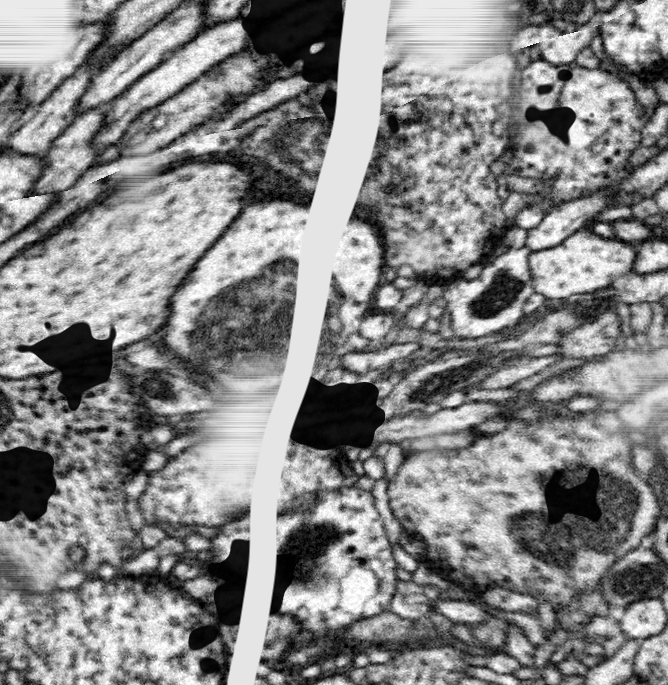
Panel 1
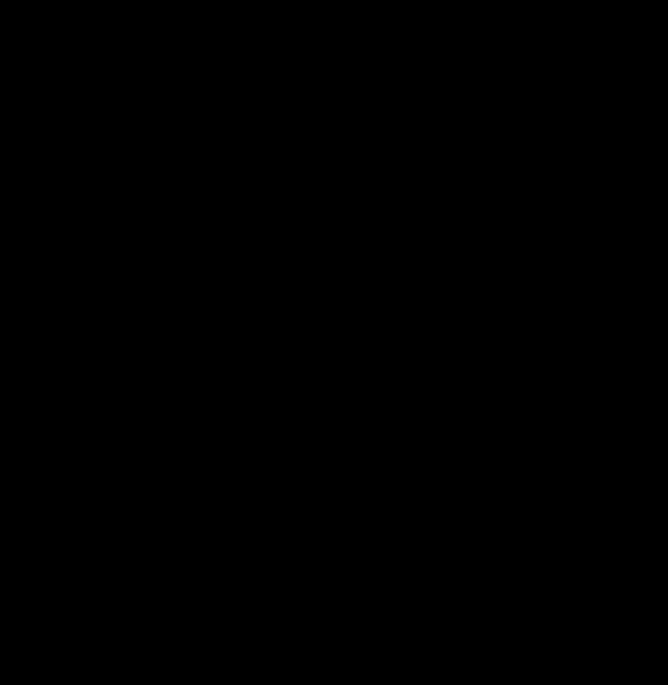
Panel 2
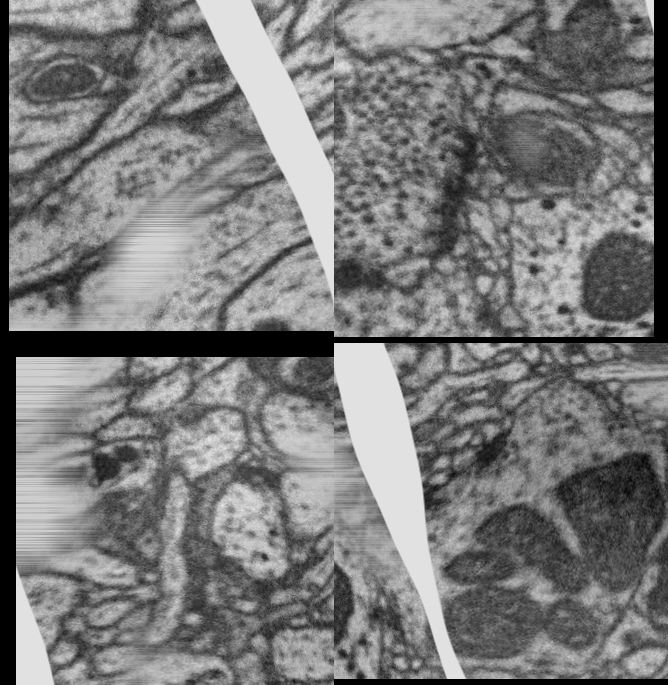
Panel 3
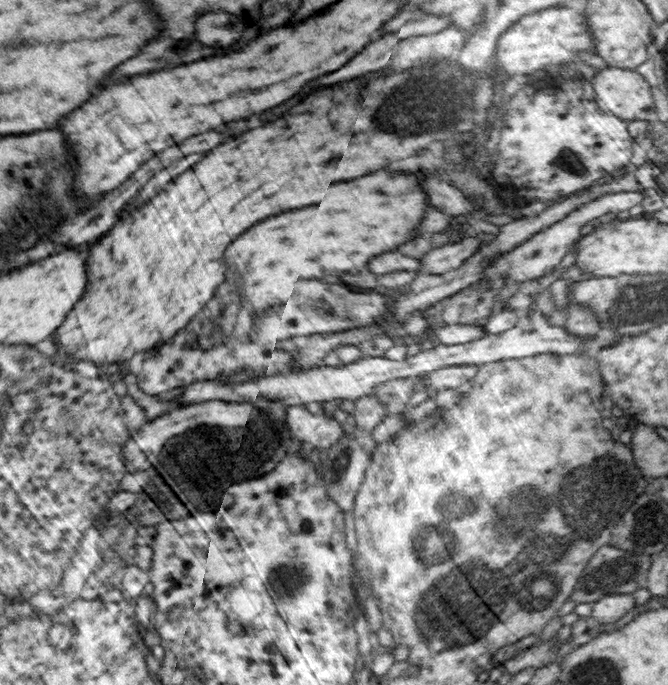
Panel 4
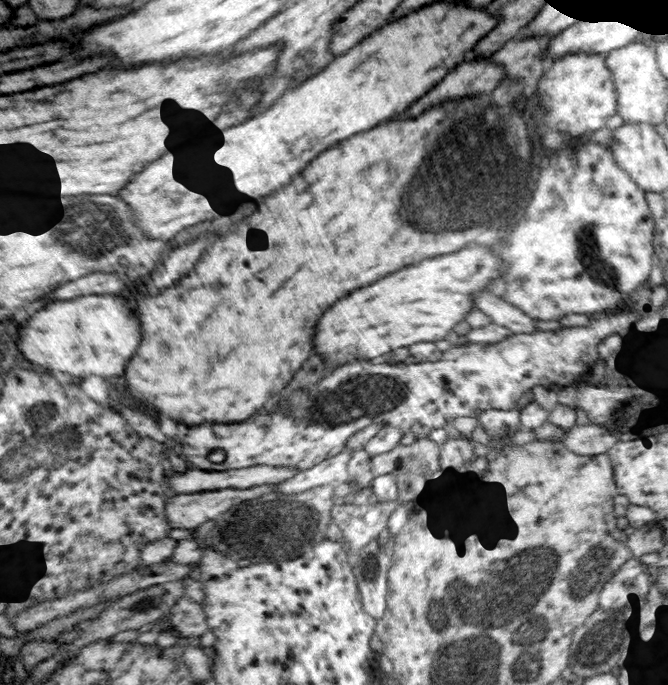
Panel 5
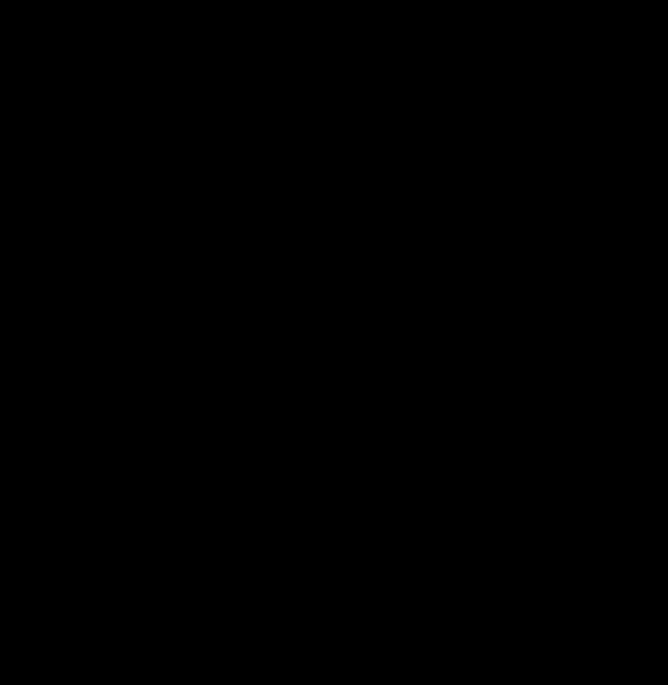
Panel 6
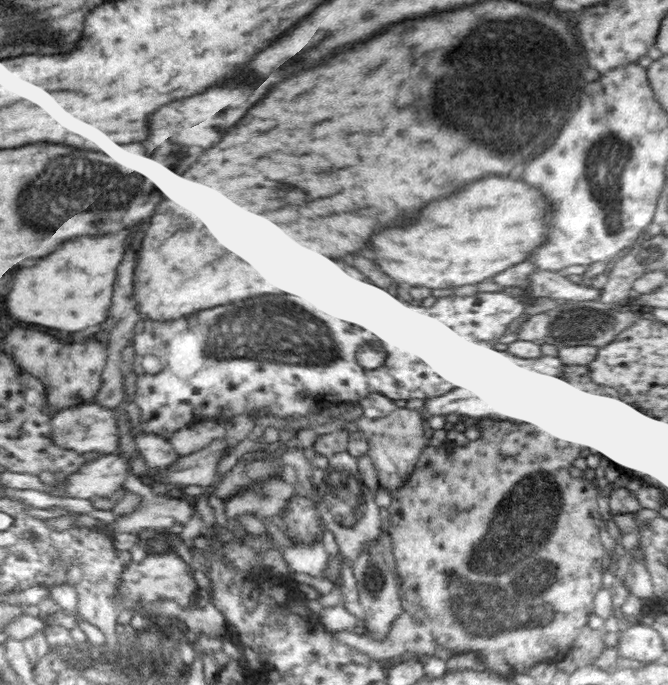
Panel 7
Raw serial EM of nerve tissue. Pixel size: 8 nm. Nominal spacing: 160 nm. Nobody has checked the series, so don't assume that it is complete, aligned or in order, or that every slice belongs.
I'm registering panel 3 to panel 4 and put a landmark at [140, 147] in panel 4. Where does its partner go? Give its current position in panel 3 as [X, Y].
[156, 191]

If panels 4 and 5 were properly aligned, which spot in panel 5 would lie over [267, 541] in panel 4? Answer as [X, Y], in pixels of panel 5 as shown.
[311, 610]

